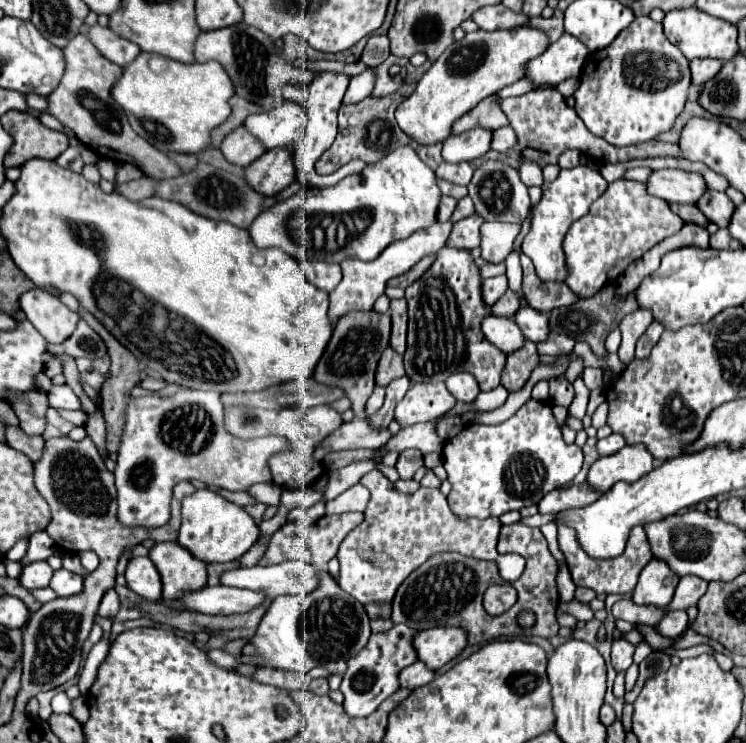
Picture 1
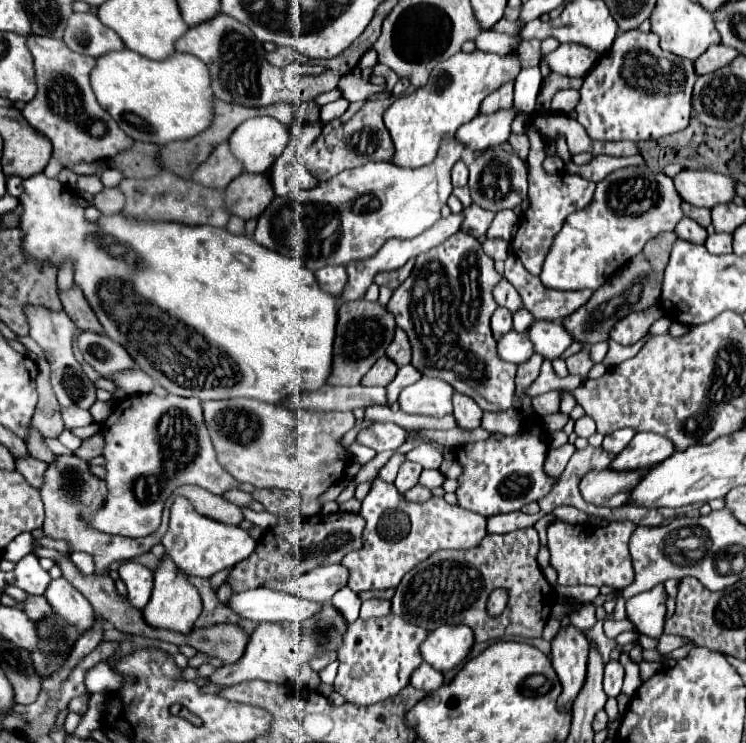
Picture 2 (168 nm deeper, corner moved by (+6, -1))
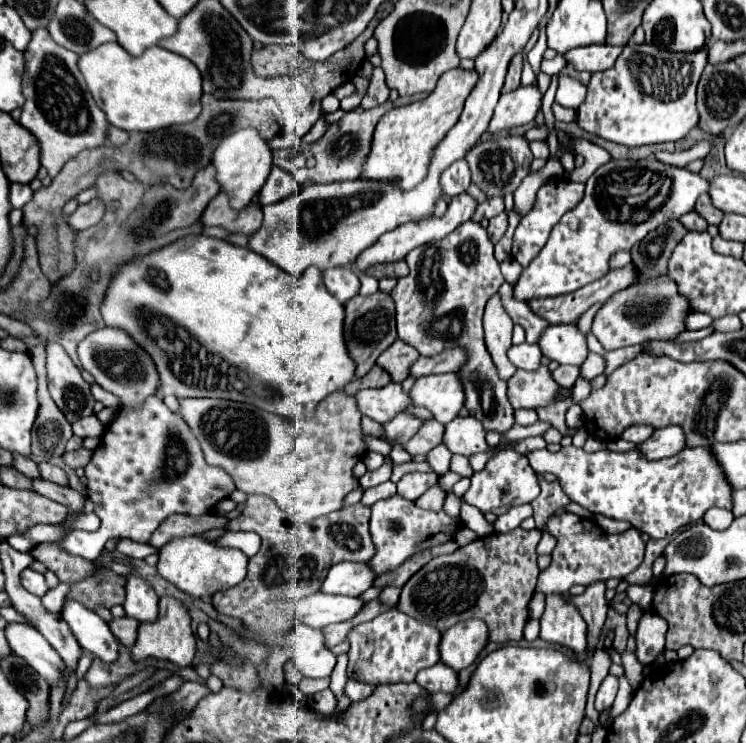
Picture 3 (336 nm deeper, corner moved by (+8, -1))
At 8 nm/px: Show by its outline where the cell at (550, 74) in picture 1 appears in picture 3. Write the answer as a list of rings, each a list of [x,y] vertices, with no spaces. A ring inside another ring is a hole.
[[[592,45],[592,47],[576,47],[572,51],[566,53],[566,61],[572,63],[578,71],[604,71],[610,69],[616,59],[620,57],[622,47],[614,47],[614,45]]]

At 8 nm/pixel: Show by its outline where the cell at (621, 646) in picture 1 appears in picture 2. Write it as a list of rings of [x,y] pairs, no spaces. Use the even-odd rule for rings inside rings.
[[[610,659],[604,669],[604,693],[608,697],[616,697],[622,689],[622,679],[624,679],[624,669],[616,659]]]

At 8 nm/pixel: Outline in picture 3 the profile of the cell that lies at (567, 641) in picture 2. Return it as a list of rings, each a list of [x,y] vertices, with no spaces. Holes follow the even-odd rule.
[[[546,595],[546,609],[540,617],[540,639],[582,653],[586,649],[586,629],[586,621],[566,595]]]

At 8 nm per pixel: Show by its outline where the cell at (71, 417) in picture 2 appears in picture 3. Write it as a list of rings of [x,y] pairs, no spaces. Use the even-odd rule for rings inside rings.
[[[96,415],[78,419],[76,423],[72,423],[72,429],[74,429],[74,435],[78,435],[82,439],[86,439],[86,437],[102,437],[104,435],[104,425],[98,421]]]

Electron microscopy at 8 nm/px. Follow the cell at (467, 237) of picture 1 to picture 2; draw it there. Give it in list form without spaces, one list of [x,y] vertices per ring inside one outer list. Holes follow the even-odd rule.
[[[470,205],[464,209],[464,223],[462,223],[460,231],[466,231],[470,235],[476,235],[476,239],[480,239],[486,233],[492,219],[494,219],[492,211],[484,211],[476,205]]]

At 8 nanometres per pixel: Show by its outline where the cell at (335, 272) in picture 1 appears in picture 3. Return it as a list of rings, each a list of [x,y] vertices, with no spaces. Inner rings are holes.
[[[334,267],[324,271],[324,283],[340,303],[346,303],[354,295],[358,295],[360,289],[360,281],[350,267]]]

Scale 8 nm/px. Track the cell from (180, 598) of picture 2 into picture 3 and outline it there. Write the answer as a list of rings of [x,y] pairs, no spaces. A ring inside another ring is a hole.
[[[162,597],[158,621],[140,625],[138,641],[130,649],[130,655],[132,655],[132,661],[144,661],[148,657],[154,657],[154,659],[170,661],[178,667],[190,667],[194,661],[194,655],[196,655],[196,637],[190,629],[190,615],[188,615],[186,607],[172,597]]]

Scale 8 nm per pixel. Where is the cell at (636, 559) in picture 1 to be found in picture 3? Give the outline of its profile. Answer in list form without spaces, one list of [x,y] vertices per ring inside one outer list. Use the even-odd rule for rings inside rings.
[[[558,513],[546,521],[546,529],[558,539],[552,551],[552,563],[538,577],[536,591],[568,593],[572,585],[590,585],[594,581],[606,581],[610,577],[624,579],[644,559],[644,541],[636,529],[628,529],[618,535],[610,535],[594,521],[578,517],[574,513]]]

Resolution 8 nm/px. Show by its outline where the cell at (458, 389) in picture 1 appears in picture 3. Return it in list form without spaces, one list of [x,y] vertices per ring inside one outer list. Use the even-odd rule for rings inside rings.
[[[456,417],[446,425],[444,445],[458,455],[470,457],[474,453],[490,453],[492,449],[486,445],[486,433],[480,427],[480,421],[474,417]]]

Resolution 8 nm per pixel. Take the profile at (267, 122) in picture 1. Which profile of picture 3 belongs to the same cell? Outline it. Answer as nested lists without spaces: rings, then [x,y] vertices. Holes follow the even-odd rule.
[[[240,129],[228,135],[214,151],[212,165],[216,169],[216,181],[220,189],[230,197],[230,207],[234,211],[242,211],[254,195],[264,185],[270,169],[272,169],[272,151],[264,139],[260,139],[256,129]]]

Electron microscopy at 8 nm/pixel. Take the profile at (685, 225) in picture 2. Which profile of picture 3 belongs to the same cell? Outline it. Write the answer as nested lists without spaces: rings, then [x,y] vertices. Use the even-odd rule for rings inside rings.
[[[690,211],[690,213],[682,215],[680,221],[684,223],[684,227],[686,227],[688,231],[706,231],[706,227],[708,227],[708,223],[706,223],[696,211]]]

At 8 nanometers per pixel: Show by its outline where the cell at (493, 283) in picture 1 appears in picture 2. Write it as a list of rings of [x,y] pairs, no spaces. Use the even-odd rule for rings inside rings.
[[[500,279],[500,283],[494,287],[492,295],[500,307],[508,307],[510,311],[518,311],[522,307],[520,295],[508,279]]]

